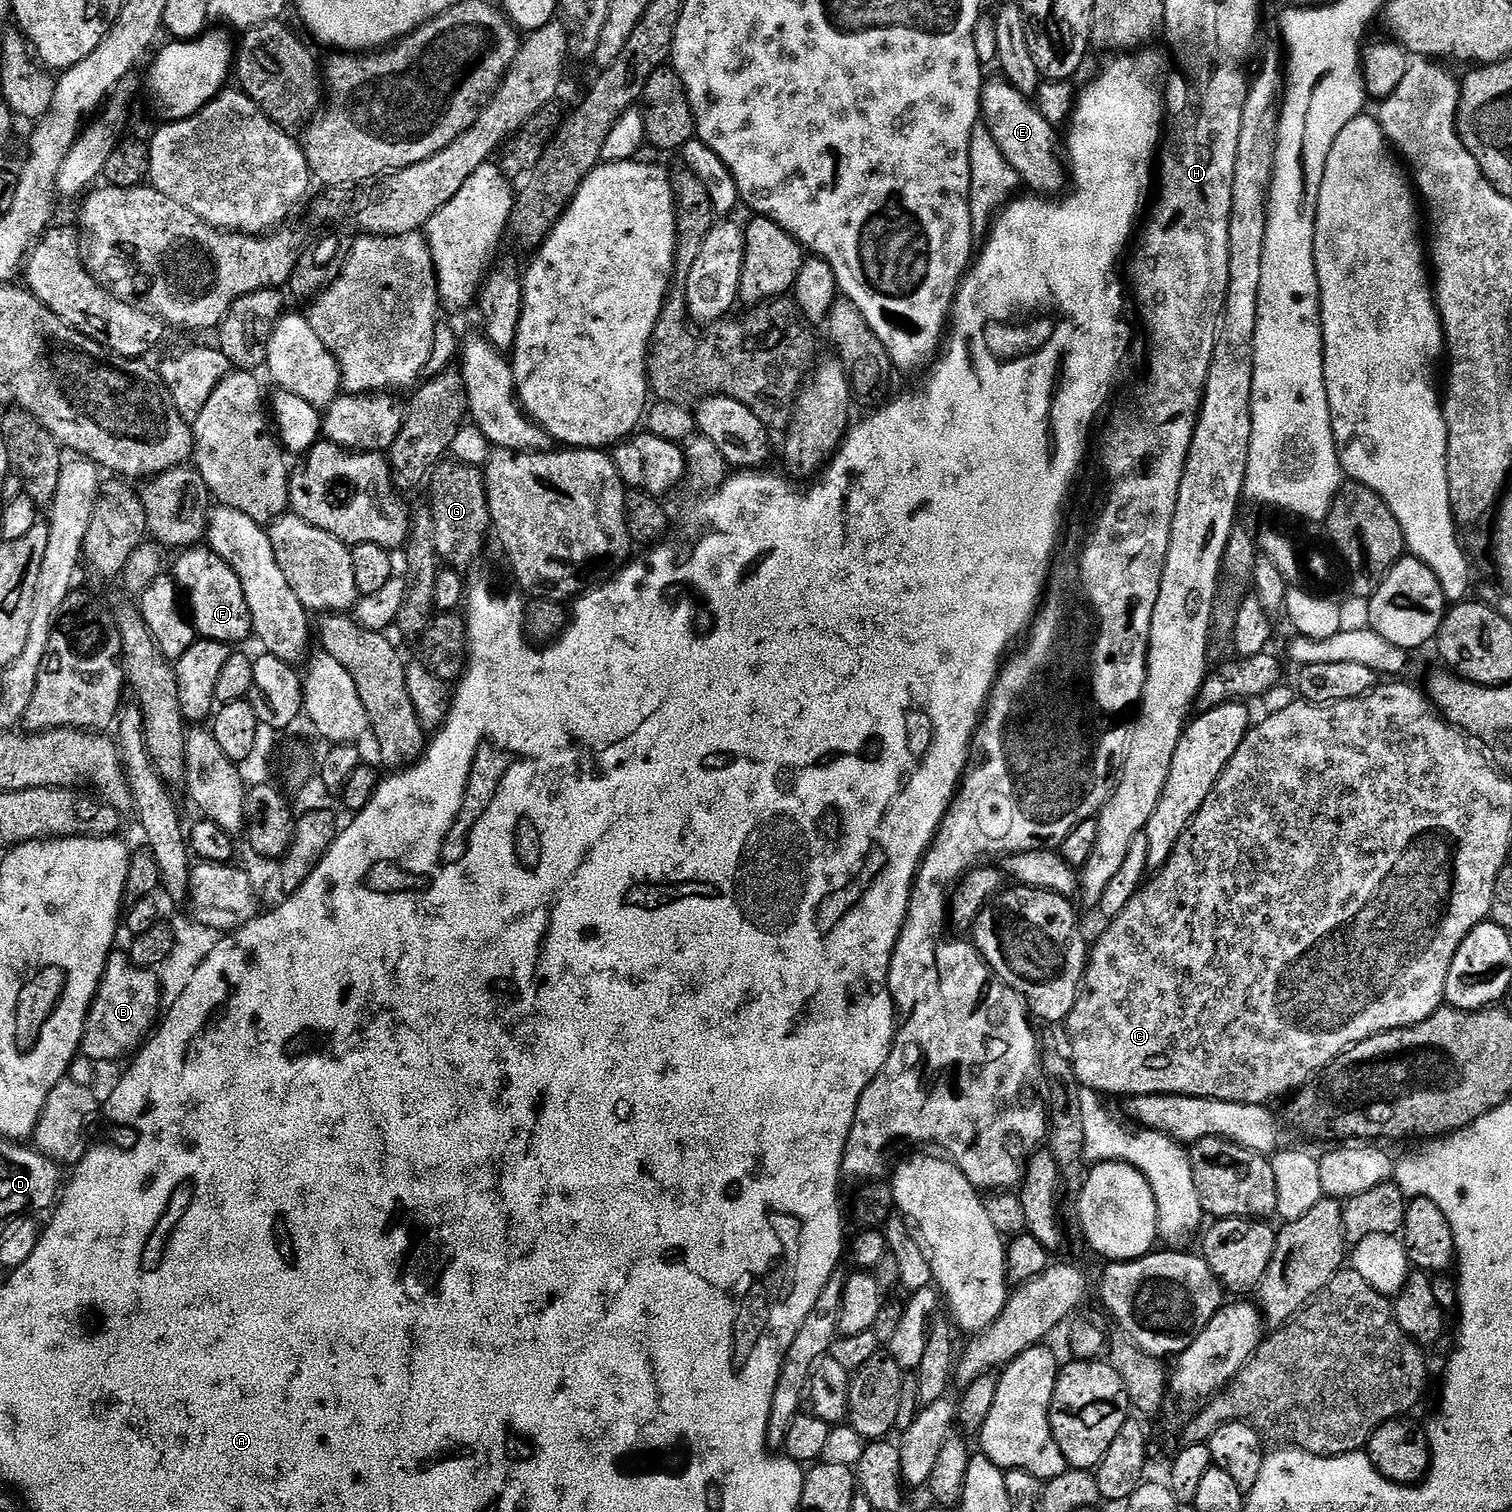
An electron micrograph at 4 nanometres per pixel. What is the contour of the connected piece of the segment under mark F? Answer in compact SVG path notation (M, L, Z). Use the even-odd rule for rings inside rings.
M204 546L181 551L177 556L180 557L176 560L174 579L187 607L188 604L192 607L190 620L197 633L203 639L216 640L219 644L243 645L240 643L253 635L252 615L246 606L246 594L238 574L234 574L234 570L221 556Z

